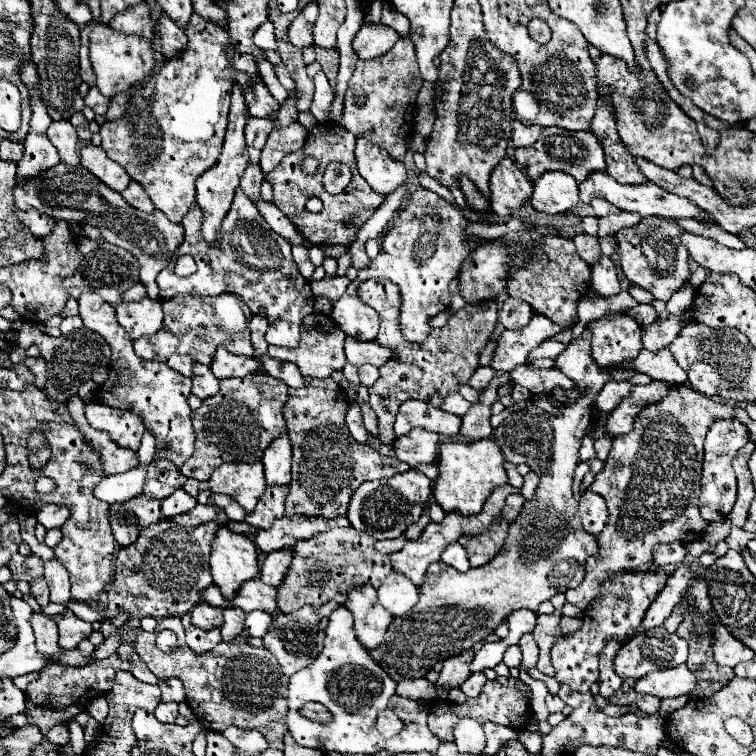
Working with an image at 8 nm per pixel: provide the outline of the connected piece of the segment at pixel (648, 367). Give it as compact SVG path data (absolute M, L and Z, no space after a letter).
M642 349L636 359L624 361L620 369L632 369L636 373L648 375L654 381L668 381L670 385L682 385L686 381L684 369L674 361L668 349L660 349L660 351Z

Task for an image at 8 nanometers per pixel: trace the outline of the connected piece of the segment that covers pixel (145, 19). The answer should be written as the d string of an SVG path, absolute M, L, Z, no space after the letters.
M142 1L140 5L134 5L132 9L124 9L124 13L118 13L116 17L112 17L110 27L124 35L140 35L140 37L146 37L148 41L154 39L154 21L150 17L150 9L146 1Z

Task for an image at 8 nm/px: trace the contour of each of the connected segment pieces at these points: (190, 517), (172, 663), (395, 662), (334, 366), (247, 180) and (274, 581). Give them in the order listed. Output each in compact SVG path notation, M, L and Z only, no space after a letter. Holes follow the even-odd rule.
M196 505L192 511L184 513L184 515L178 515L172 519L176 525L182 525L182 527L196 527L200 523L208 523L208 521L216 521L216 523L226 523L228 517L222 513L222 509L218 507L212 507L212 505Z
M166 617L158 621L158 627L152 633L138 631L134 649L148 669L158 679L176 677L184 683L186 703L190 705L196 719L208 731L224 731L234 725L238 729L256 729L260 731L272 749L282 749L282 737L286 733L286 713L288 713L288 677L282 673L276 657L268 653L260 639L252 645L252 637L244 631L238 639L230 643L218 643L216 649L196 655L184 643L184 627L180 617ZM170 629L178 635L178 649L164 653L156 647L156 633Z
M588 329L572 339L566 351L556 357L556 367L576 383L576 389L584 391L584 397L576 403L568 403L560 415L530 405L524 411L512 413L494 431L494 439L510 463L526 463L538 473L540 483L534 497L524 501L522 511L510 523L504 547L486 565L474 571L468 569L466 573L444 563L432 563L428 567L428 573L418 587L420 599L412 613L396 617L384 635L384 645L368 651L394 681L424 677L436 663L470 649L478 639L482 641L484 631L492 633L510 613L518 609L538 613L542 601L548 601L556 593L564 593L568 587L580 585L584 579L584 561L592 555L596 539L594 535L584 533L576 513L578 501L572 495L572 477L580 463L578 449L582 437L590 425L590 407L594 405L598 391L612 377L610 373L602 373L596 361L592 361Z
M312 313L307 315L302 321L302 339L300 345L294 349L288 347L276 347L276 345L268 345L268 355L280 361L290 361L294 365L298 365L298 369L302 371L302 375L310 375L310 377L318 377L318 379L326 379L332 375L332 371L342 371L346 365L346 357L344 357L344 339L346 333L336 325L336 323L328 315L320 313Z
M248 163L246 171L244 171L244 193L250 199L256 199L260 195L260 185L264 181L264 173L260 169L260 165L252 165Z
M284 547L280 551L268 553L262 563L262 569L260 569L260 579L272 587L280 587L284 581L284 573L290 567L292 551L294 551L294 547Z

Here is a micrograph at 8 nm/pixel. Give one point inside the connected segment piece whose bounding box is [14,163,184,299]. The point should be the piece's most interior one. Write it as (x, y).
(71, 193)

